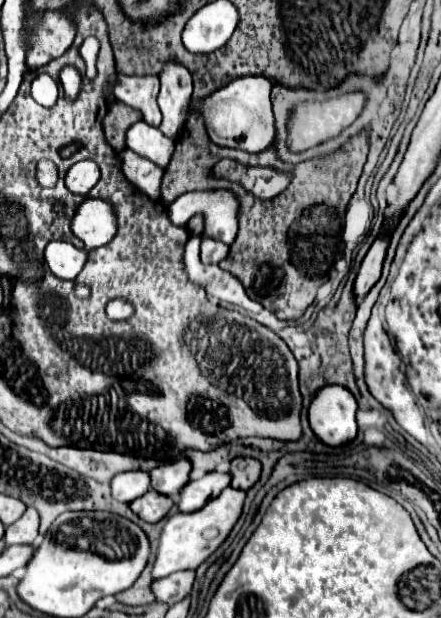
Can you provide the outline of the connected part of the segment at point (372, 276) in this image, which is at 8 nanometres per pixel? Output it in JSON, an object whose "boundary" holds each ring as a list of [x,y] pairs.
{"boundary":[[[385,232],[375,238],[373,246],[369,248],[367,256],[361,262],[361,270],[359,270],[357,280],[355,280],[355,296],[367,294],[369,288],[381,278],[383,260],[385,260],[385,254],[387,254],[387,248],[389,248],[389,240],[391,240],[391,234],[385,236]]]}

